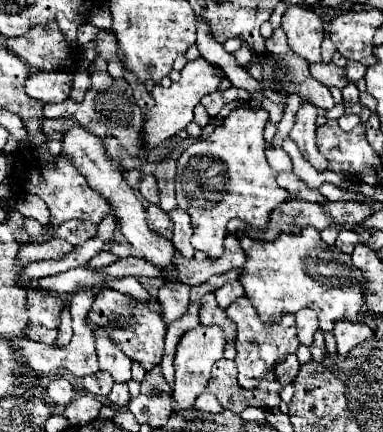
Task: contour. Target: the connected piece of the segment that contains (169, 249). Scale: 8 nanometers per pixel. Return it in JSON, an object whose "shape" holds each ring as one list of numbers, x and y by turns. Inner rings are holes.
{"shape":[[72,125,72,127,68,127,66,131,62,131,62,143,64,143,62,153,64,153,66,157,70,157,72,165,86,177,88,185,90,185,96,193,100,193,100,195,108,201,108,205,114,209,114,215,116,215,118,225,120,225,120,231,122,231,124,239,134,247,134,251,136,251,138,255,154,261,154,265,160,265,160,269,166,269,166,271,174,273,174,265,170,265,170,257,174,257,174,253,176,253,174,245,172,245,168,239,164,239,164,237,160,237,160,235,156,235,156,233,150,231,148,221,146,221,146,215,144,215,144,205,142,205,142,201,140,201,140,199,134,195,134,191,126,185,120,163,114,161,114,159,106,153,106,147,102,145,102,141,100,141,98,137,94,137,92,133,88,133,86,129,82,129,80,125]]}

